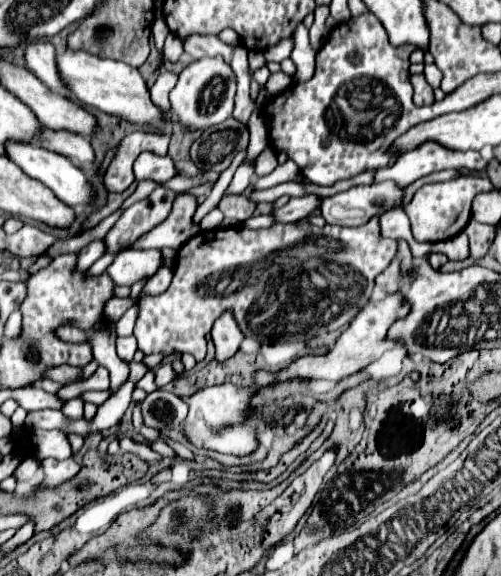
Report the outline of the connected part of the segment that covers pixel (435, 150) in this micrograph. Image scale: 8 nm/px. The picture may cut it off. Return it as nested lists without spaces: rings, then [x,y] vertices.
[[[424,143],[418,147],[418,151],[410,151],[410,155],[400,155],[398,163],[388,165],[384,169],[378,169],[374,181],[394,181],[402,187],[414,183],[416,179],[430,175],[434,171],[442,169],[474,169],[480,171],[484,165],[480,165],[480,153],[478,151],[446,151],[446,147],[438,147],[438,143]]]

